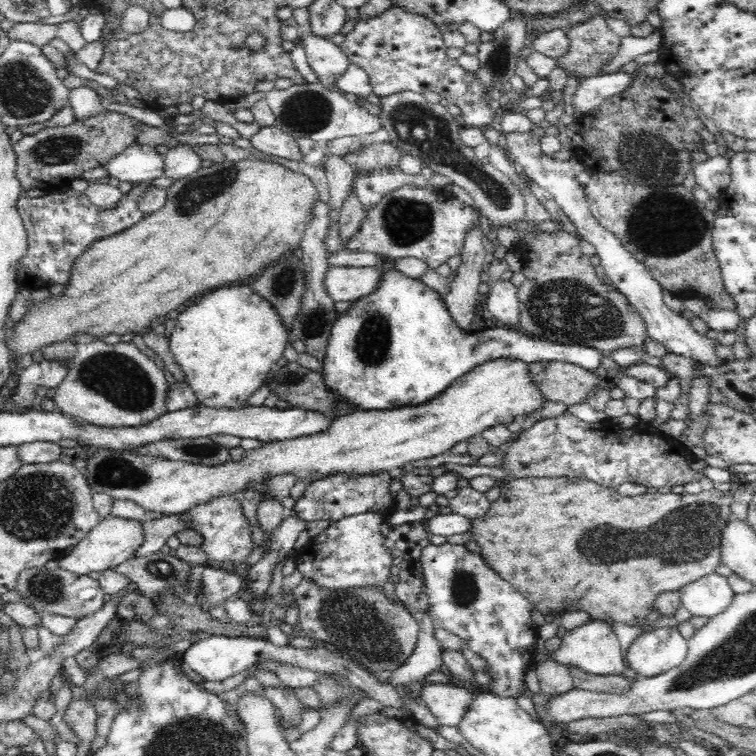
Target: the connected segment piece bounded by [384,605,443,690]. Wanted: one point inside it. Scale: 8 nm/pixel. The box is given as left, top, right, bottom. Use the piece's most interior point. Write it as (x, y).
(426, 658)

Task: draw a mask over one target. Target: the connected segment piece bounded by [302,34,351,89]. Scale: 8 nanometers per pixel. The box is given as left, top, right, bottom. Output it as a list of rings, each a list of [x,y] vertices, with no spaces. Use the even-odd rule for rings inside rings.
[[[310,34],[302,38],[302,41],[307,62],[314,74],[318,76],[320,83],[326,88],[332,89],[336,78],[342,76],[351,64],[348,56],[328,37]]]

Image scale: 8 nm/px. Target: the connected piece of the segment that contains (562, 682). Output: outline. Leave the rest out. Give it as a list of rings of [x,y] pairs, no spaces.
[[[548,658],[534,666],[543,695],[563,695],[573,687],[573,678],[567,666]]]

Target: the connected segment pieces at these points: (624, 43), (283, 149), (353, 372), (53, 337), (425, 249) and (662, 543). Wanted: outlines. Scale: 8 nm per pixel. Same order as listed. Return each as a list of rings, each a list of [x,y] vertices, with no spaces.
[[[654,29],[646,37],[634,37],[633,35],[622,37],[617,55],[600,70],[600,74],[612,74],[627,62],[632,62],[637,56],[648,54],[648,52],[652,52],[653,50],[658,51],[662,42],[663,36],[660,29]]]
[[[275,124],[260,128],[249,140],[254,148],[264,154],[302,162],[302,151],[297,144],[297,139],[282,132]]]
[[[384,266],[379,286],[370,295],[353,301],[348,310],[339,313],[332,325],[332,336],[328,342],[327,354],[323,361],[321,375],[325,387],[341,400],[349,404],[354,412],[386,412],[394,408],[424,406],[448,389],[460,376],[471,372],[476,366],[508,358],[524,363],[557,362],[569,363],[588,371],[601,368],[602,354],[587,345],[556,344],[524,335],[516,328],[494,327],[475,333],[464,332],[452,320],[444,298],[436,290],[428,287],[420,279],[402,275],[398,270]]]
[[[224,160],[224,162],[213,163],[206,168],[200,167],[196,172],[175,180],[168,188],[168,194],[164,206],[156,212],[145,214],[138,224],[119,232],[118,235],[100,239],[99,242],[91,244],[82,256],[75,260],[71,268],[70,283],[64,285],[64,291],[60,295],[50,295],[47,301],[35,301],[34,305],[25,312],[23,319],[14,322],[12,328],[6,329],[8,351],[10,355],[24,356],[36,351],[41,351],[46,346],[56,342],[72,341],[77,333],[90,335],[92,339],[100,338],[109,334],[142,334],[154,318],[164,316],[170,310],[176,310],[181,304],[188,300],[194,300],[196,296],[204,296],[204,292],[212,292],[214,288],[220,288],[224,284],[240,283],[240,280],[251,279],[259,275],[265,268],[272,265],[276,258],[283,259],[284,252],[292,252],[294,246],[299,245],[307,230],[308,223],[314,218],[315,200],[318,192],[310,178],[292,172],[287,167],[282,168],[274,162],[256,162],[256,160]]]
[[[406,184],[401,185],[400,188],[395,188],[392,192],[385,194],[380,202],[377,202],[374,206],[364,210],[365,217],[362,221],[360,230],[356,232],[355,236],[351,238],[350,241],[347,242],[348,250],[356,250],[356,251],[364,251],[370,253],[379,254],[385,260],[396,259],[396,258],[404,258],[404,257],[412,257],[414,259],[424,260],[425,263],[428,263],[428,267],[435,270],[440,264],[444,264],[452,258],[452,256],[458,256],[463,251],[464,239],[467,238],[468,235],[471,234],[474,230],[480,229],[480,220],[482,220],[482,215],[479,214],[478,209],[474,209],[474,207],[467,205],[466,203],[462,203],[458,201],[451,194],[447,193],[445,189],[434,188],[432,184],[426,185],[416,185],[416,184]]]
[[[521,477],[508,478],[500,484],[501,494],[491,503],[488,512],[477,519],[471,519],[469,532],[473,534],[473,539],[480,545],[479,554],[495,570],[500,578],[512,583],[518,592],[522,593],[531,603],[534,609],[546,615],[564,615],[566,612],[582,610],[588,612],[592,620],[601,621],[608,625],[619,623],[628,626],[649,626],[648,615],[654,609],[654,603],[658,595],[663,592],[678,591],[685,584],[698,580],[700,577],[708,576],[715,572],[716,567],[721,563],[721,532],[728,524],[733,502],[732,492],[718,492],[718,490],[704,490],[696,495],[690,494],[642,494],[636,496],[622,496],[618,490],[608,488],[608,486],[598,485],[590,480],[579,477],[555,477],[555,478],[535,478]]]

